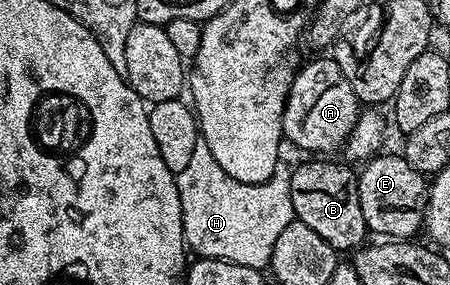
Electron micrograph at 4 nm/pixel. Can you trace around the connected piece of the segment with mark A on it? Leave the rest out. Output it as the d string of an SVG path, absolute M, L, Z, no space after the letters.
M319 55L316 61L311 61L303 70L296 72L291 79L291 90L283 112L283 136L288 142L292 141L299 149L304 149L307 155L331 155L334 151L342 150L347 136L353 131L361 112L361 103L349 87L349 79L345 79L345 71L336 63L334 56Z

